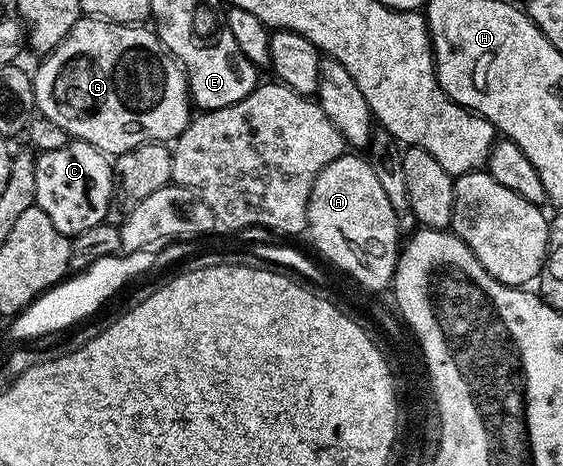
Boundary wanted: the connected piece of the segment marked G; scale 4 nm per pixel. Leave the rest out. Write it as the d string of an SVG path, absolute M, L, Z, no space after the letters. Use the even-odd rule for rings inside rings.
M83 16L78 19L78 23L68 32L68 36L55 50L41 59L42 67L33 71L34 79L34 104L37 113L41 117L52 120L52 124L60 124L60 128L71 139L86 142L90 146L95 146L107 156L117 156L128 152L137 146L143 146L146 142L161 142L163 144L173 143L175 138L188 128L192 117L192 103L190 101L190 84L186 76L186 71L182 69L177 58L166 49L166 45L158 38L153 29L142 24L127 24L125 22L107 22L104 18L93 16Z

